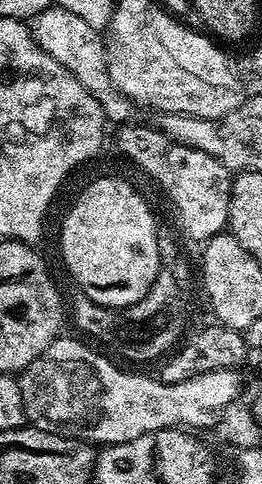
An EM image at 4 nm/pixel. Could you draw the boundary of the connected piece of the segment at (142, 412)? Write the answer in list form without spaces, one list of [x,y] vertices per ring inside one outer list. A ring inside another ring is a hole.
[[[56,337],[18,376],[22,404],[26,407],[28,422],[43,432],[72,439],[83,439],[95,445],[129,442],[145,433],[169,428],[211,429],[218,428],[224,415],[223,409],[242,396],[243,379],[236,368],[209,370],[189,377],[186,381],[165,382],[160,378],[125,371],[91,347],[75,339]]]

